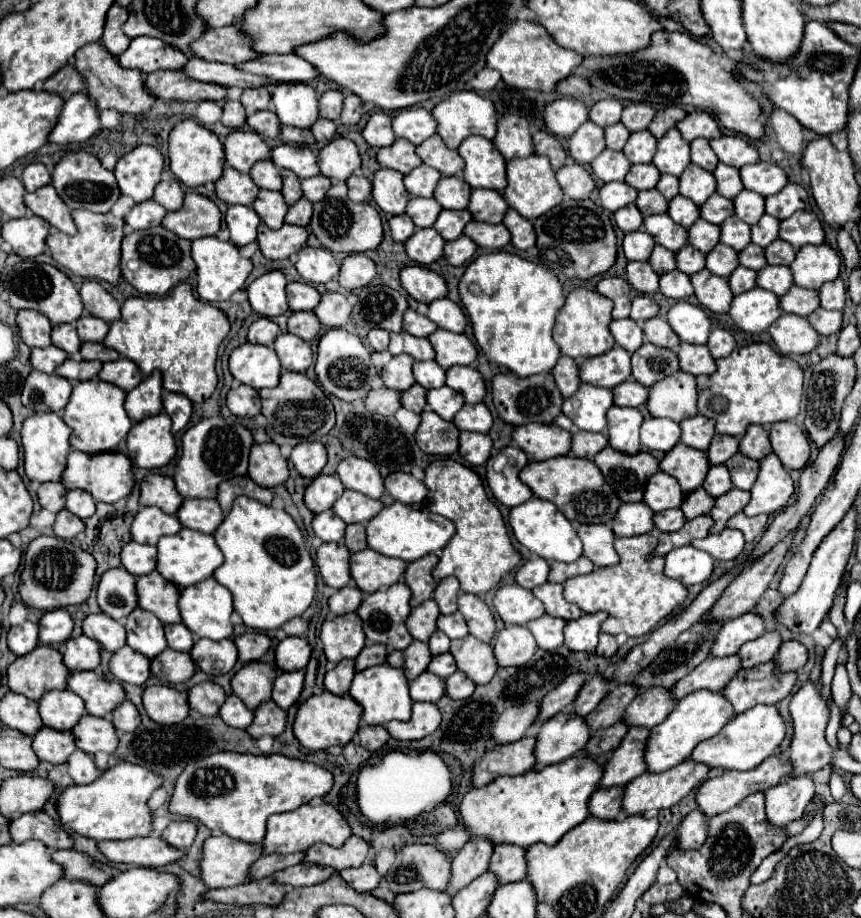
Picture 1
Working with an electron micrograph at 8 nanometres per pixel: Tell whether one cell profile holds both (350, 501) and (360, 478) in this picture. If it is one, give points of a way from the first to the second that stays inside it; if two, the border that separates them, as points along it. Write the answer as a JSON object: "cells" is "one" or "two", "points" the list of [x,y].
{"cells":"two","points":[[345,489],[361,492],[362,494],[368,496],[368,498],[380,499]]}

